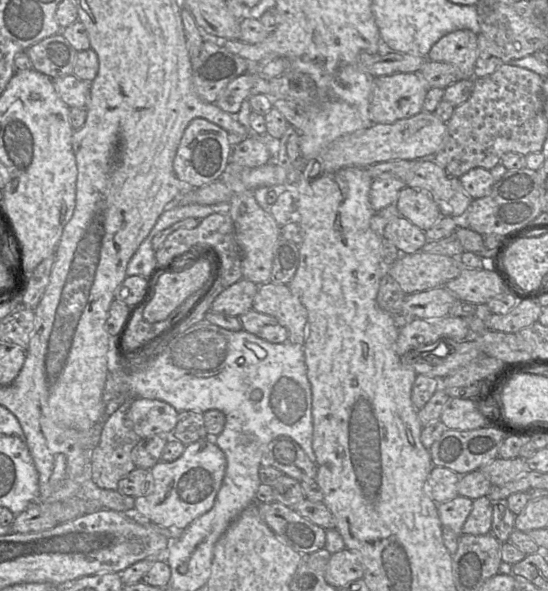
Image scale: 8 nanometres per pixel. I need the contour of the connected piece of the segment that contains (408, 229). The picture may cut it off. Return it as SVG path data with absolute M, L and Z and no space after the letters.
M400 215L386 225L383 238L392 242L401 254L420 251L427 242L425 232Z

